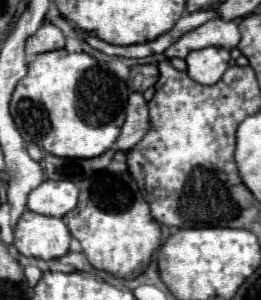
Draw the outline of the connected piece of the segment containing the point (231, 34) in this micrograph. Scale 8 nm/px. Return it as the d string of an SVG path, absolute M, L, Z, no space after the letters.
M215 17L215 19L207 21L205 25L201 25L199 29L193 29L191 33L187 33L187 37L181 37L175 45L171 45L167 49L165 57L167 59L173 59L173 57L185 59L189 51L205 49L211 45L233 49L233 47L237 47L239 39L241 39L241 33L237 29L237 23Z

